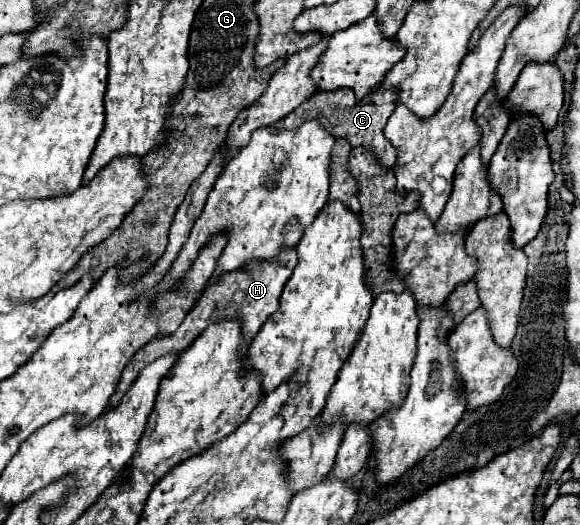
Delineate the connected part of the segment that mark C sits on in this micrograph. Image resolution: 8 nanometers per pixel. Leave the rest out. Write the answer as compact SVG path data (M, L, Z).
M395 87L393 89L375 89L373 93L365 95L363 99L357 99L351 89L335 89L335 91L321 91L321 93L317 91L305 103L301 103L295 111L291 111L285 117L285 121L275 123L273 127L295 129L307 117L319 117L319 121L323 121L323 125L327 129L331 129L331 133L335 133L335 137L347 137L353 147L359 147L359 145L373 147L379 157L379 163L385 167L393 167L397 161L397 147L391 145L391 141L387 141L387 137L383 135L383 127L397 105L397 95L399 93L395 93Z

